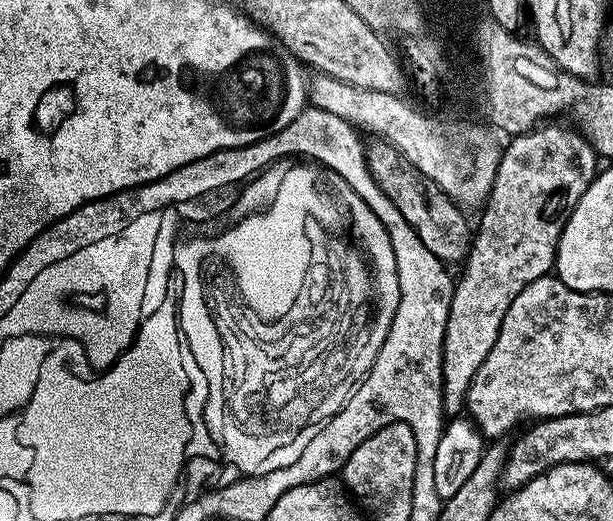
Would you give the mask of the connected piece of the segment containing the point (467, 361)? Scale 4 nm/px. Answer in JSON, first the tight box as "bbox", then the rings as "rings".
{"bbox":[441,123,595,419],"rings":[[[543,123],[528,133],[521,133],[510,138],[503,149],[503,158],[499,160],[497,175],[493,179],[491,196],[482,210],[483,218],[479,221],[479,229],[474,230],[471,247],[462,262],[463,274],[455,281],[455,290],[451,296],[449,319],[445,323],[445,339],[443,340],[443,358],[441,359],[441,375],[443,376],[443,416],[455,419],[464,412],[467,403],[469,383],[473,383],[473,375],[477,375],[481,363],[485,363],[485,355],[493,351],[493,343],[497,343],[497,335],[501,331],[501,323],[505,319],[505,311],[537,279],[548,276],[555,268],[555,252],[561,231],[567,222],[567,216],[577,207],[581,195],[595,178],[595,148],[587,142],[578,128],[566,129],[559,123]]]}

